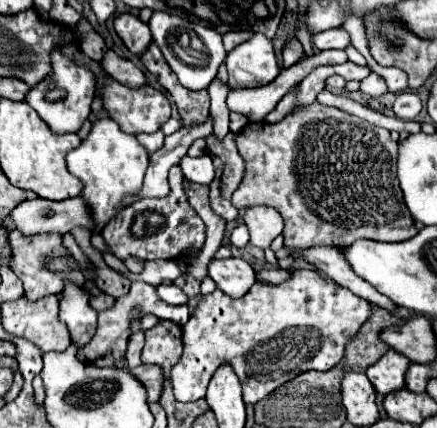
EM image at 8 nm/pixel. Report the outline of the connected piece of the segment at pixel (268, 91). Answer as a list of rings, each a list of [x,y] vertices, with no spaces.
[[[340,49],[318,51],[314,55],[304,55],[298,63],[288,69],[282,69],[274,83],[266,87],[258,87],[258,91],[230,91],[226,103],[230,111],[244,115],[250,123],[260,123],[268,115],[268,111],[294,87],[298,85],[314,67],[318,65],[336,65],[348,61],[346,53]]]

